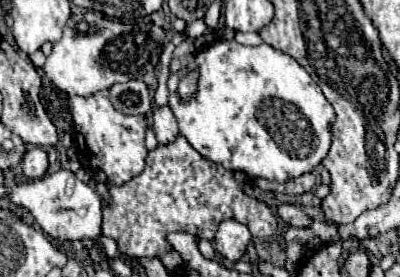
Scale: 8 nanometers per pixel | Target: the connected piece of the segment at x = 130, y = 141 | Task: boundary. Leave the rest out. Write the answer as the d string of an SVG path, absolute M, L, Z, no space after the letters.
M102 90L92 96L74 96L72 98L72 126L78 136L82 156L86 166L100 168L106 174L108 184L126 184L134 176L138 176L144 168L146 160L146 146L144 146L144 130L146 118L144 116L126 116L114 110L110 102L110 92Z

